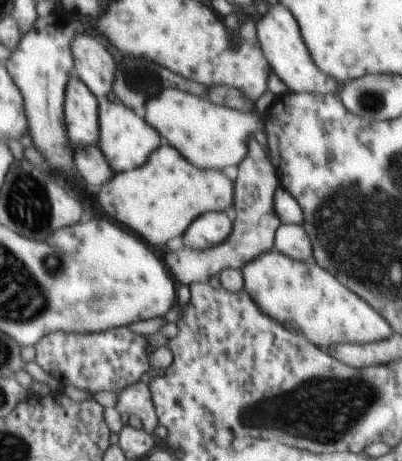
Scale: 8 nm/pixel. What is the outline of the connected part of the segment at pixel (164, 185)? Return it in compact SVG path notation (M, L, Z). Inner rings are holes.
M163 140L139 169L115 173L97 192L97 204L107 216L111 212L111 218L137 232L151 246L163 246L169 240L183 236L191 224L189 220L211 210L232 206L234 182L221 171L200 169L189 164Z

